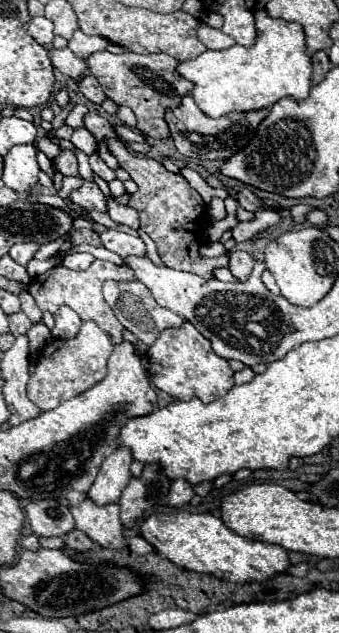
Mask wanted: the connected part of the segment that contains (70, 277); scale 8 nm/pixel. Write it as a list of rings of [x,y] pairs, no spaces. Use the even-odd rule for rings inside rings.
[[[95,260],[87,270],[71,270],[71,268],[65,268],[59,264],[55,268],[51,268],[49,272],[45,272],[43,276],[35,278],[29,286],[29,292],[33,294],[33,298],[42,311],[48,311],[55,317],[59,306],[63,306],[63,304],[71,306],[73,310],[79,312],[81,318],[97,322],[107,334],[111,334],[113,344],[119,344],[123,340],[123,336],[121,336],[123,326],[113,316],[113,310],[107,308],[107,304],[101,296],[101,284],[105,280],[133,280],[133,278],[135,278],[135,274],[129,268],[115,266],[115,264],[103,262],[103,260]]]

